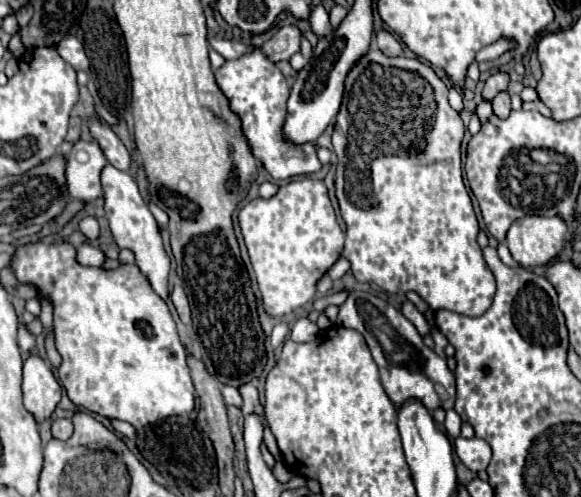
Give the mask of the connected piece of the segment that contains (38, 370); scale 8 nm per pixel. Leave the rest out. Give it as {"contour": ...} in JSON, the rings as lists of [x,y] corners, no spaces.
{"contour":[[[30,355],[24,361],[22,375],[22,393],[24,407],[36,417],[36,421],[44,421],[52,415],[62,397],[62,387],[46,359],[40,355]]]}

